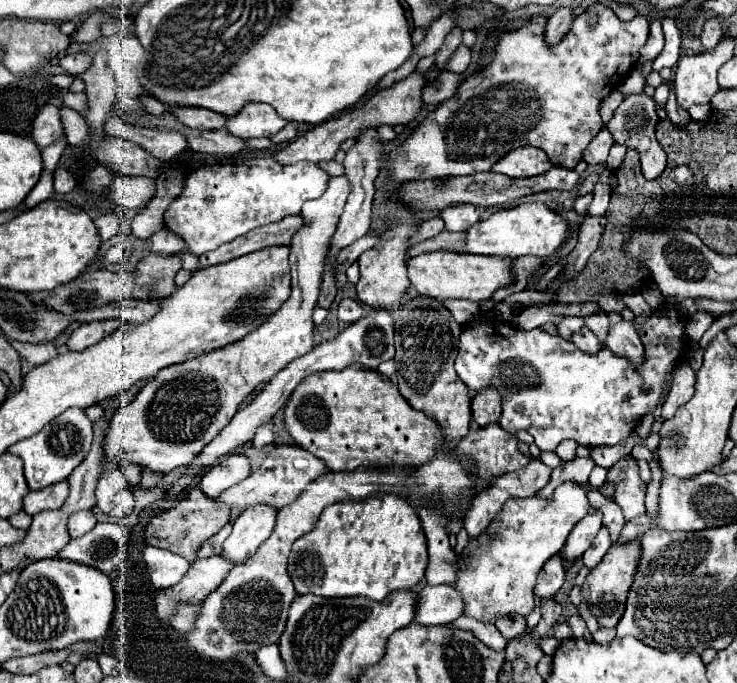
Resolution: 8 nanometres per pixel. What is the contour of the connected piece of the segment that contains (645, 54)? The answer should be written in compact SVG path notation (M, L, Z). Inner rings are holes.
M654 20L652 26L650 26L650 38L648 38L646 46L642 48L642 56L640 56L640 60L638 60L636 66L640 66L640 64L646 62L646 60L656 58L656 56L662 52L662 48L664 48L664 34L662 34L662 26L660 26L660 20Z

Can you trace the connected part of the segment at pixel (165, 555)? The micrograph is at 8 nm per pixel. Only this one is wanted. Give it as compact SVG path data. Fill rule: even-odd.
M150 544L142 548L142 556L146 562L146 570L150 572L150 582L156 586L156 590L178 584L190 568L190 562L182 560L182 556L154 548Z

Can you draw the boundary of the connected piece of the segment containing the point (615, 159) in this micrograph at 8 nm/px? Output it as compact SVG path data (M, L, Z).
M614 144L612 146L612 150L610 150L610 156L608 156L608 160L606 160L606 166L608 166L608 170L618 170L618 166L622 164L622 160L624 160L624 154L626 154L626 148L624 146L618 146L618 144Z

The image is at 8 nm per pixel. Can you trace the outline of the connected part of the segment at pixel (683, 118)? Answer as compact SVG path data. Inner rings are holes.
M674 92L670 94L670 98L668 98L668 102L666 102L664 108L666 108L666 112L668 112L668 118L670 118L678 128L686 128L686 124L692 122L690 114L688 114L686 110L680 110L680 108L678 108L678 104L676 104L676 100L674 100Z

